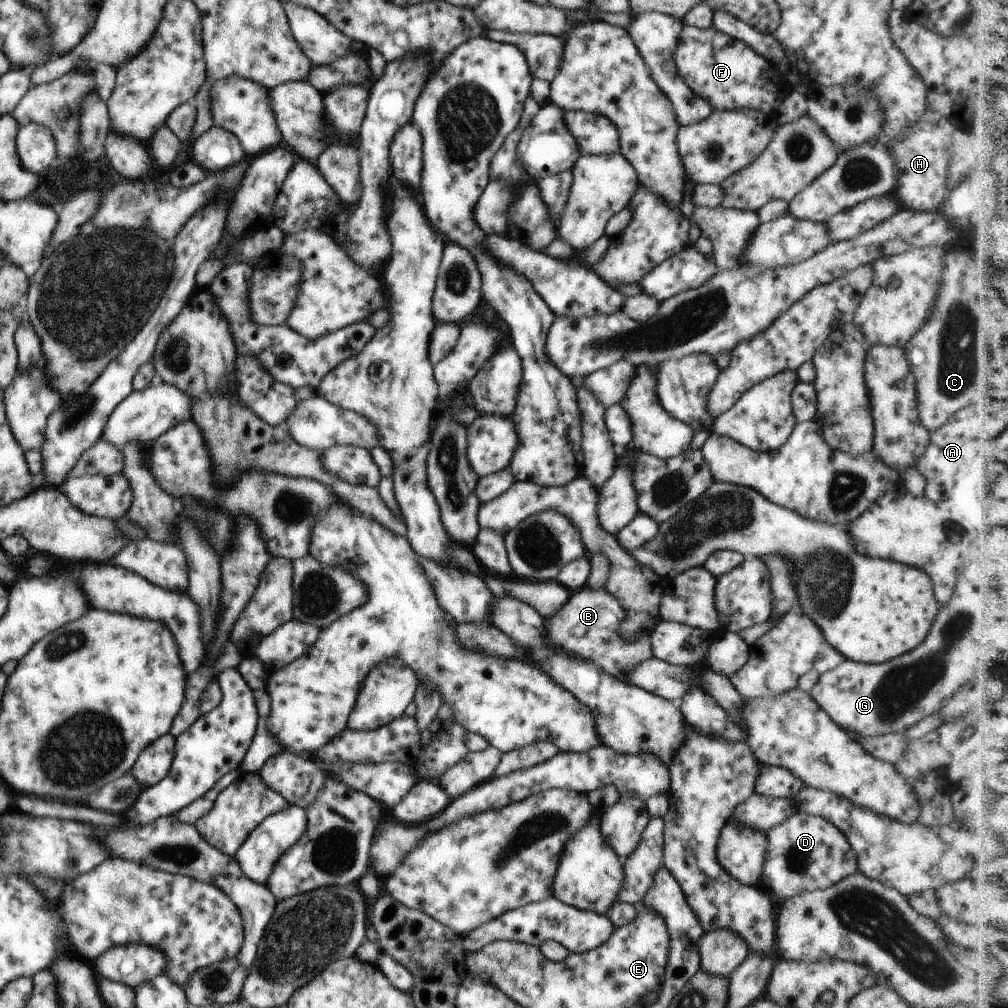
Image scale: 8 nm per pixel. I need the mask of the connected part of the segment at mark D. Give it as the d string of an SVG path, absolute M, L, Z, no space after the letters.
M798 812L765 833L767 851L760 886L782 900L802 892L828 888L859 870L846 835L823 816Z

